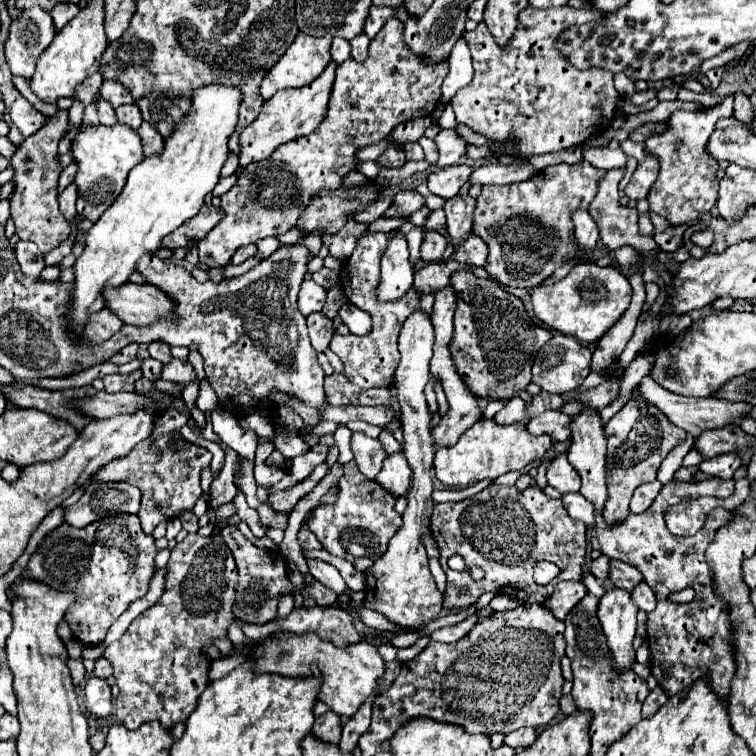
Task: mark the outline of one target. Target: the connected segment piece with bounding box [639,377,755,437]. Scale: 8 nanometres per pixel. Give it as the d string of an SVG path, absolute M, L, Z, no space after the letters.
M643 377L643 381L639 383L639 395L659 407L671 423L675 423L677 427L685 429L687 433L691 433L693 437L699 437L699 433L707 431L707 429L719 429L723 425L731 425L731 423L739 423L745 415L751 413L751 409L755 405L747 405L743 401L723 401L717 397L707 397L707 399L695 399L695 397L683 397L683 395L675 395L675 393L667 393L667 389L663 389L653 377Z

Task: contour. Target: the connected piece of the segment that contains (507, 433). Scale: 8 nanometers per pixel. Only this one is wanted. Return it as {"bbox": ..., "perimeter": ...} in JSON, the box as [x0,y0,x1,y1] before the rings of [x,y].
{"bbox":[435,419,551,487],"perimeter":[[[483,419],[467,429],[459,437],[457,445],[449,449],[439,449],[439,453],[435,453],[435,475],[443,485],[469,487],[483,479],[495,479],[503,473],[519,471],[535,459],[541,459],[549,451],[549,447],[551,437],[547,433],[531,435],[527,433],[523,423],[497,425],[493,419]]]}

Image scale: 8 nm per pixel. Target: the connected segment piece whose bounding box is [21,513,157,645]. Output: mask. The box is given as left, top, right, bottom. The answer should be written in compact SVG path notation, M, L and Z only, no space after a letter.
M121 513L99 519L83 529L75 529L67 523L59 525L41 541L21 577L77 593L77 601L69 607L65 621L69 623L75 639L83 645L97 645L105 639L117 617L135 599L147 593L149 581L155 573L155 555L155 539L141 531L139 517Z

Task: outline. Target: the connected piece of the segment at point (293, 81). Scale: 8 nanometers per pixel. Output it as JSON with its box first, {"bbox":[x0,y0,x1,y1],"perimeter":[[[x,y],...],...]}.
{"bbox":[259,33,331,99],"perimeter":[[[299,33],[279,63],[263,79],[259,89],[261,97],[269,99],[279,89],[305,87],[307,83],[315,81],[331,61],[331,41],[331,35],[309,37]]]}

